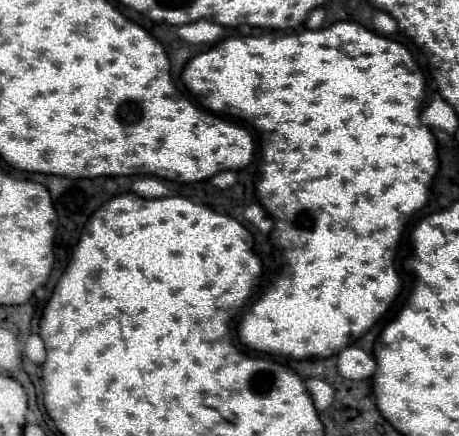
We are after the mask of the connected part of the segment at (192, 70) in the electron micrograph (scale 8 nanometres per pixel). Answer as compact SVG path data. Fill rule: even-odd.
M336 22L322 30L304 30L298 34L268 32L264 36L224 38L212 50L194 56L186 64L182 72L182 80L186 88L194 96L202 98L212 112L238 118L254 126L255 130L265 133L258 134L258 142L262 148L262 166L260 166L260 178L256 182L256 194L258 194L258 202L266 208L266 212L272 218L276 218L276 238L272 230L272 242L284 250L284 268L282 268L282 274L274 280L274 284L262 294L262 298L242 316L242 322L238 326L240 342L246 344L248 348L254 348L266 354L282 354L296 360L328 358L338 354L342 348L362 338L402 292L402 278L398 276L394 268L398 242L412 214L418 212L422 206L426 206L432 180L438 172L440 162L438 162L436 138L430 132L430 128L420 122L420 112L424 106L424 88L426 88L426 80L420 66L416 64L414 56L404 44L384 38L380 34L374 34L358 22Z

